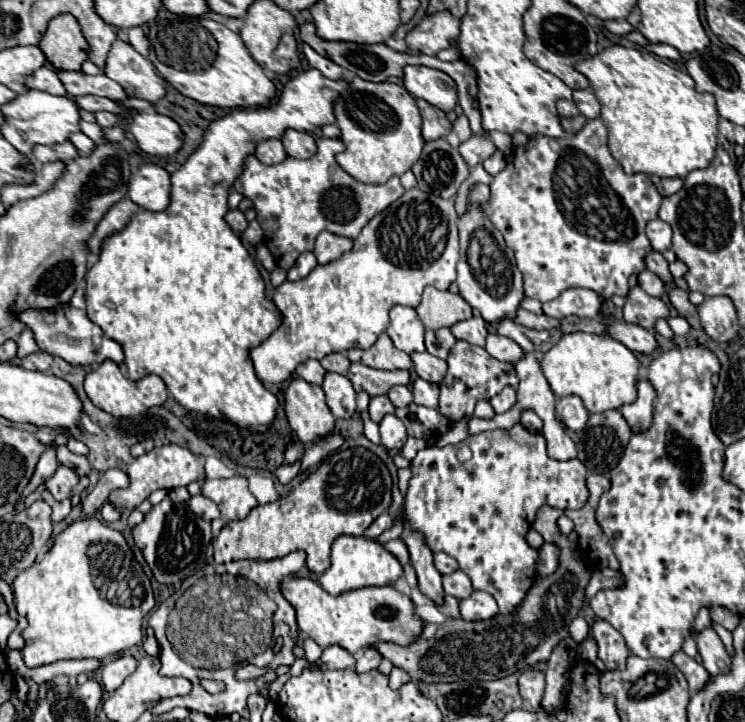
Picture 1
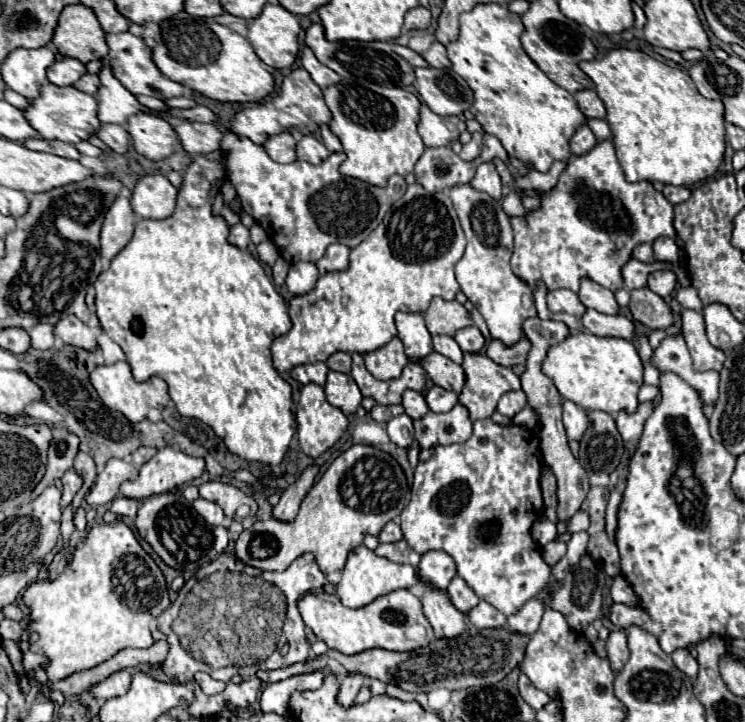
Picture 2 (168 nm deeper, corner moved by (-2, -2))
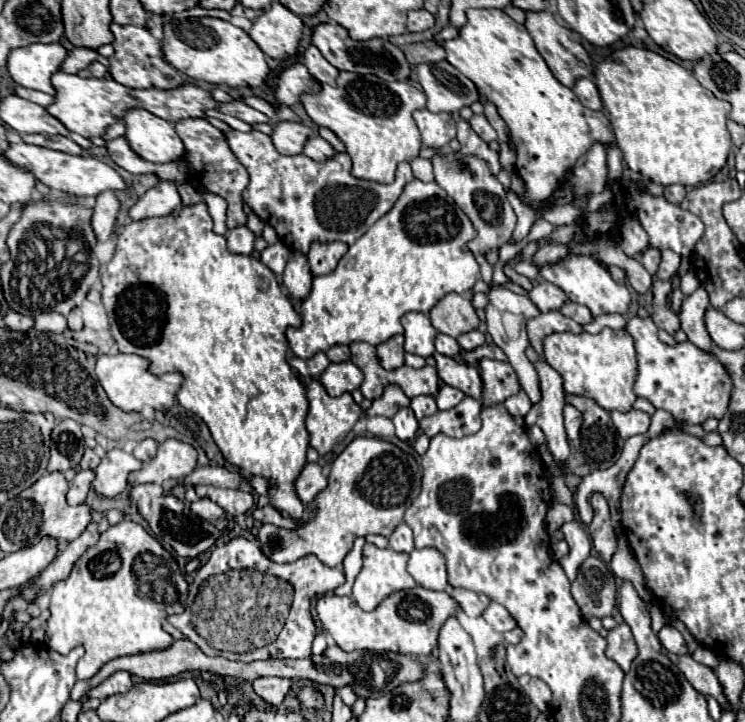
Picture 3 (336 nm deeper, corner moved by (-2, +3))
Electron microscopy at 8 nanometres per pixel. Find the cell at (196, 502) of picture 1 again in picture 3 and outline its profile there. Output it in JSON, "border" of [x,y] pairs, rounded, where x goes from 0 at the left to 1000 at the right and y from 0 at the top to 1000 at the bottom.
{"border":[[[267,691],[267,694],[256,697],[256,708],[259,708],[264,716],[270,716],[270,719],[275,719],[275,722],[283,722],[283,724],[302,722],[302,708],[299,708],[291,697],[286,697],[283,691]]]}

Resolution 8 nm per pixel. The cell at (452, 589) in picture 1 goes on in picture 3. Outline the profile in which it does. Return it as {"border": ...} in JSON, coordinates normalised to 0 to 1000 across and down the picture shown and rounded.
{"border":[[[608,816],[608,830],[613,830],[613,835],[619,835],[621,849],[627,849],[630,855],[646,855],[646,849],[656,841],[659,830],[648,821],[638,821],[638,819],[619,819],[619,816]]]}

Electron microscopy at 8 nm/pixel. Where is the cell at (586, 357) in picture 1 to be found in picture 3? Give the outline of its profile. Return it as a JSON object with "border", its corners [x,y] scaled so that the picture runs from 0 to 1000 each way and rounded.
{"border":[[[812,453],[807,461],[740,461],[729,472],[732,500],[756,522],[756,539],[766,547],[793,550],[812,569],[844,569],[852,558],[850,519],[855,517],[855,492],[850,467],[839,456]]]}

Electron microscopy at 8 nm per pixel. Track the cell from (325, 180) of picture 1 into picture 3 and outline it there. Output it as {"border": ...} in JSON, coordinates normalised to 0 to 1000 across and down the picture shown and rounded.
{"border":[[[310,179],[305,184],[305,198],[334,240],[326,278],[348,303],[372,320],[380,339],[404,350],[412,350],[420,334],[460,334],[474,339],[506,303],[525,292],[541,259],[557,248],[552,229],[538,226],[530,251],[522,256],[487,251],[471,242],[471,220],[466,212],[452,212],[436,226],[426,226],[407,212],[385,217],[372,212],[364,190],[350,181],[323,184]]]}

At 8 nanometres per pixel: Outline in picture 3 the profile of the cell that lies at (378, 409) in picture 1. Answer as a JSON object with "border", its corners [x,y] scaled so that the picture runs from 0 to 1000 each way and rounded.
{"border":[[[519,533],[514,547],[509,553],[501,555],[501,561],[490,569],[495,578],[503,578],[503,575],[511,575],[511,578],[528,578],[536,564],[546,564],[549,561],[549,550],[538,542],[538,536],[533,533]]]}

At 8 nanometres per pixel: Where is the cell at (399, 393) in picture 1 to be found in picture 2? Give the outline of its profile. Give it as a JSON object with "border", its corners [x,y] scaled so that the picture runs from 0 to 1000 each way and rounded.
{"border":[[[544,540],[538,560],[544,565],[544,573],[552,576],[554,582],[557,579],[565,579],[576,568],[573,560],[570,560],[570,551],[562,543],[557,543],[557,540]]]}

